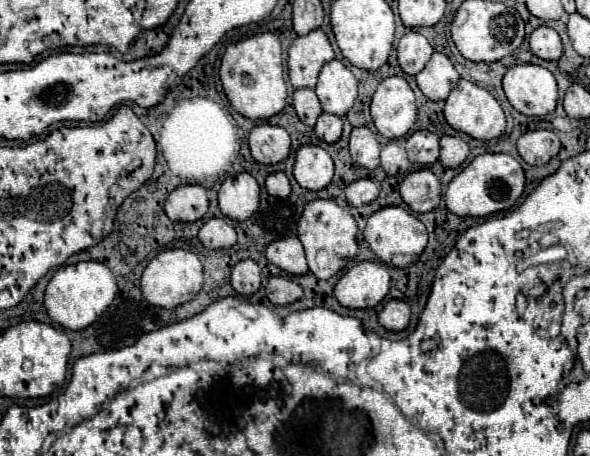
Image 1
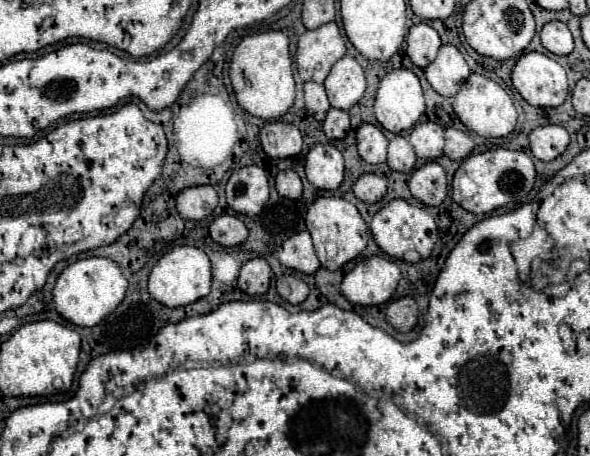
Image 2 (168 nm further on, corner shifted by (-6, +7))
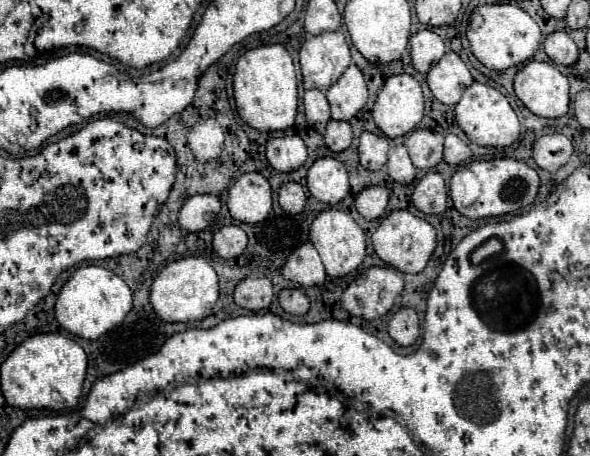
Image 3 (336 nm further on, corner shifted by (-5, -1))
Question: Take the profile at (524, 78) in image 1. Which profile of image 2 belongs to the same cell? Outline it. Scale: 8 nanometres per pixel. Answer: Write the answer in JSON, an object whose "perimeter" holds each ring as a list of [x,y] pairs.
{"perimeter":[[[524,53],[518,59],[512,85],[534,107],[558,107],[568,95],[566,71],[542,53]]]}

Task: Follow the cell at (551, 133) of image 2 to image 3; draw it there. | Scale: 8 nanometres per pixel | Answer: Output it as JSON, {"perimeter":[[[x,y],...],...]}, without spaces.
{"perimeter":[[[561,133],[543,135],[533,145],[533,159],[535,159],[535,163],[541,169],[551,171],[551,173],[561,169],[569,161],[571,153],[573,153],[573,145]]]}

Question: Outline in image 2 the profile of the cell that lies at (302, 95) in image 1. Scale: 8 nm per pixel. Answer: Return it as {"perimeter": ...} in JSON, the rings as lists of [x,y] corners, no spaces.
{"perimeter":[[[304,83],[304,101],[306,101],[306,109],[308,113],[316,119],[322,121],[326,117],[326,111],[330,109],[326,91],[320,83]]]}

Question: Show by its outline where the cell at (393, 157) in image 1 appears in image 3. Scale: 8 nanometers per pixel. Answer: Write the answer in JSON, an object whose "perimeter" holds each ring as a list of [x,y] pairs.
{"perimeter":[[[397,145],[391,151],[389,161],[387,161],[387,171],[389,171],[389,177],[395,179],[397,183],[405,183],[405,185],[413,183],[417,169],[413,167],[413,163],[409,159],[409,153],[403,145]]]}

